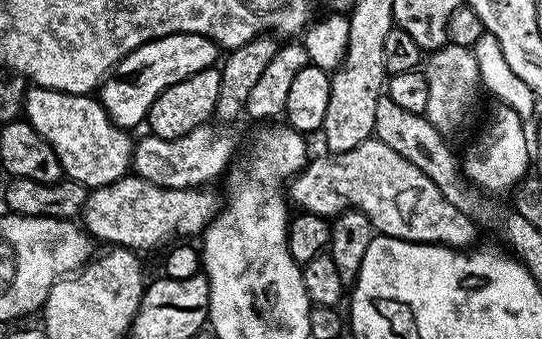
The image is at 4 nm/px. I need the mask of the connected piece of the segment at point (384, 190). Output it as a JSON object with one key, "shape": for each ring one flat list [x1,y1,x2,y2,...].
{"shape":[[367,138,358,148,350,148,350,152,329,153,327,157,313,157,287,187,291,205,300,206,296,208,303,213,331,220,341,210,351,208,365,214,376,234,453,248,468,248,475,243,472,241,478,233,476,223,458,212,458,208,434,188,430,176,418,172,410,160,398,156,398,152,382,144,380,138]]}

